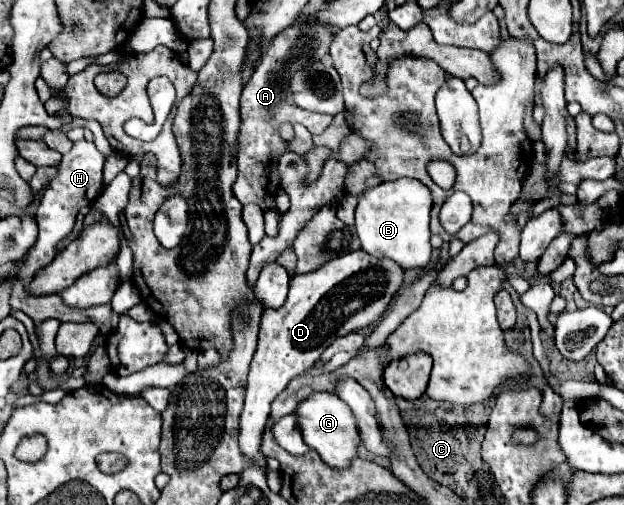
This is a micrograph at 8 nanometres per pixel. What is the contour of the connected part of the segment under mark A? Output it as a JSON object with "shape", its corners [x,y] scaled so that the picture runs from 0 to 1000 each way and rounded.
{"shape":[[[492,36],[492,44],[473,44],[470,51],[447,63],[434,87],[421,99],[405,150],[389,170],[386,186],[386,253],[380,265],[383,301],[380,301],[380,356],[373,364],[373,384],[386,404],[412,404],[421,420],[441,416],[444,400],[441,384],[450,372],[450,360],[438,360],[444,349],[438,345],[438,333],[444,317],[463,301],[454,273],[447,269],[447,250],[454,242],[463,246],[486,246],[498,265],[514,265],[527,246],[527,226],[508,226],[486,218],[463,202],[463,158],[473,143],[489,139],[495,119],[514,119],[521,107],[527,107],[527,87],[534,79],[534,67],[540,59],[527,48],[508,44],[502,36]]]}

